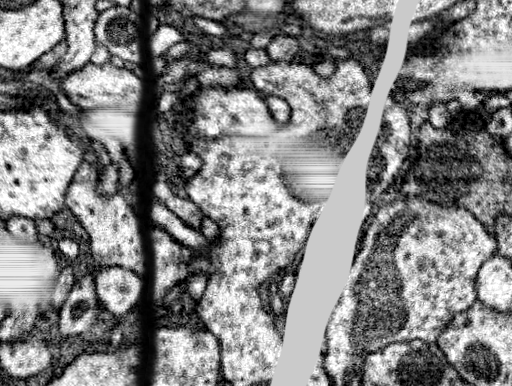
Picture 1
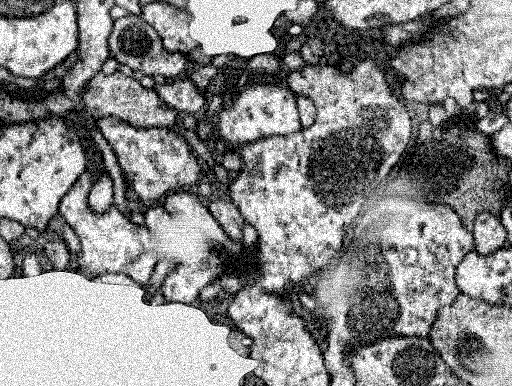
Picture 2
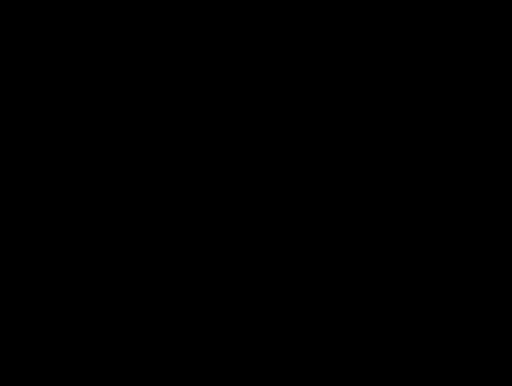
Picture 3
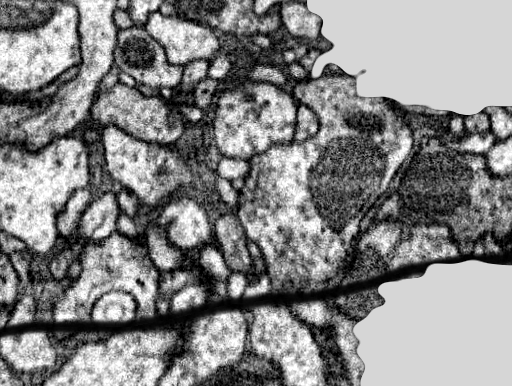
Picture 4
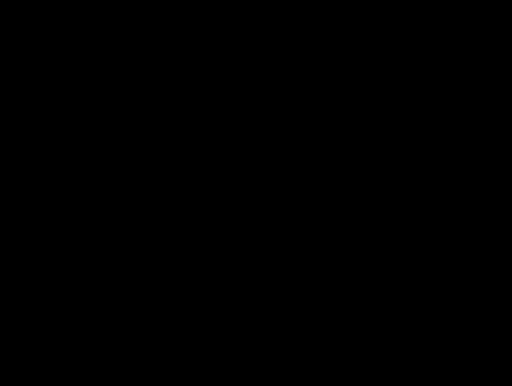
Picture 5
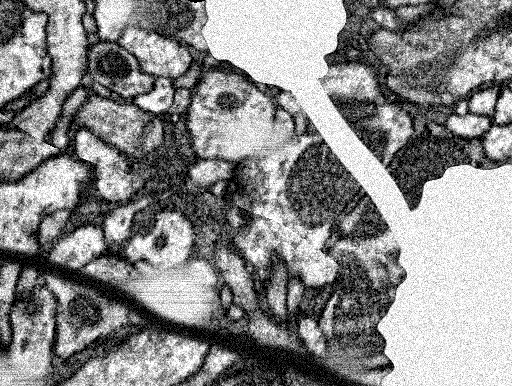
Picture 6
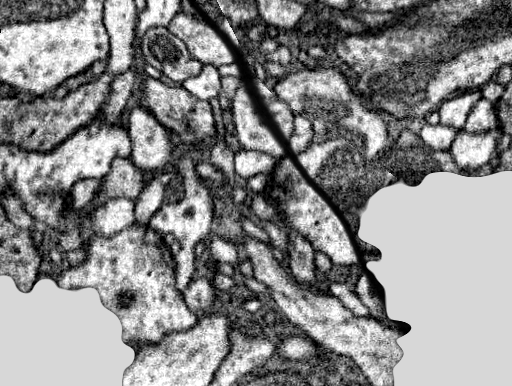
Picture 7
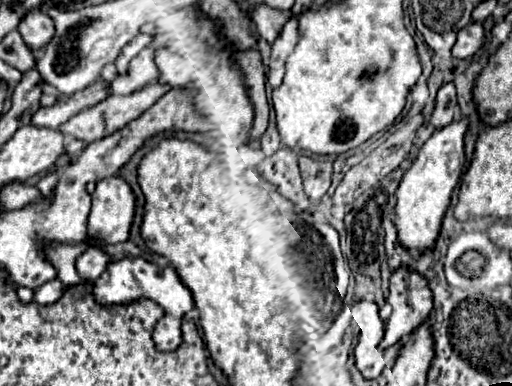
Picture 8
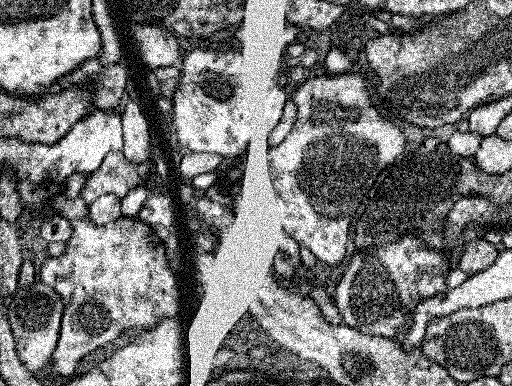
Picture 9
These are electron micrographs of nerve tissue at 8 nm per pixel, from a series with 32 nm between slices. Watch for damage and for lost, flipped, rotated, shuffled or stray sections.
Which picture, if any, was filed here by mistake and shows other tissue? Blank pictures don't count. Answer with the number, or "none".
8

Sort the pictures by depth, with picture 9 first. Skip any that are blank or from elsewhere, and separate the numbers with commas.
9, 7, 6, 4, 2, 1

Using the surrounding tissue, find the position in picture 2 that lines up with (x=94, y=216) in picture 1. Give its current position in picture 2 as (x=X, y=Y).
(x=86, y=222)

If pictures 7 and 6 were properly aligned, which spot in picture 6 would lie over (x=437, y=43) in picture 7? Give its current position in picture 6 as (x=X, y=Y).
(x=463, y=38)

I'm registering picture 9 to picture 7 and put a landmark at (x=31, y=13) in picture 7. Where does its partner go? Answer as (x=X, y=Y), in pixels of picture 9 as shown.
(x=10, y=14)

